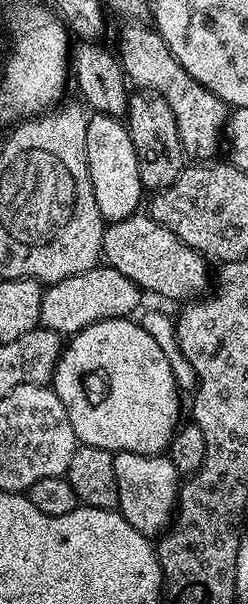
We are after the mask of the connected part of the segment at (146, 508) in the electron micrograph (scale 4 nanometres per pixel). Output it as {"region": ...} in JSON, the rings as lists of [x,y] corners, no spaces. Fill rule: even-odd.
{"region":[[[119,451],[114,455],[116,465],[116,489],[118,490],[117,511],[122,514],[124,521],[132,525],[141,535],[147,537],[158,537],[169,528],[174,512],[178,506],[178,489],[180,476],[176,465],[165,455],[141,455],[140,453],[128,453]]]}

